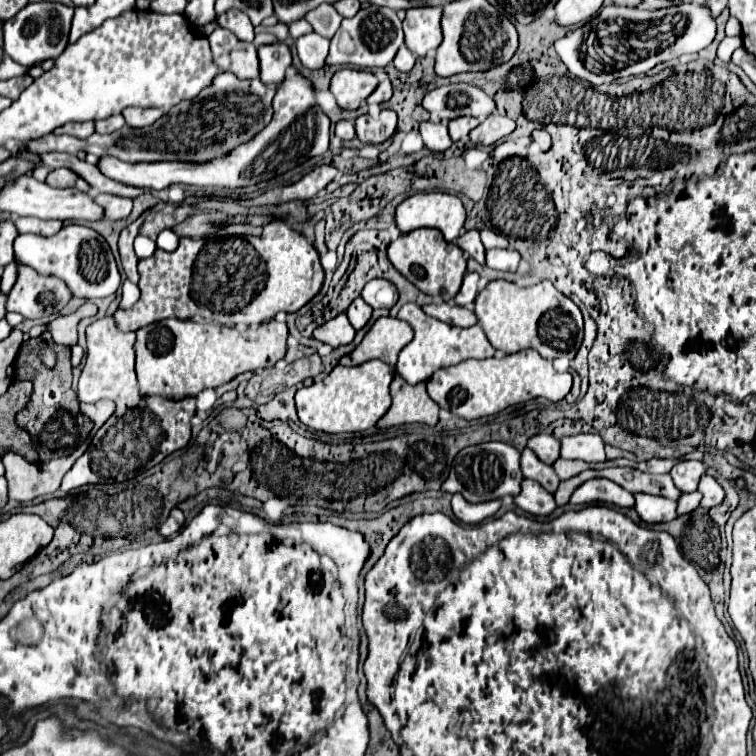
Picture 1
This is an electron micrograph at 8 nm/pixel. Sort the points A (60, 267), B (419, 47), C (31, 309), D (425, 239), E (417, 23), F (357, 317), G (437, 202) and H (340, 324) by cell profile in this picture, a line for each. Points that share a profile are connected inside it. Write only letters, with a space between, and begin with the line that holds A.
A
B E
C
D
F
G
H

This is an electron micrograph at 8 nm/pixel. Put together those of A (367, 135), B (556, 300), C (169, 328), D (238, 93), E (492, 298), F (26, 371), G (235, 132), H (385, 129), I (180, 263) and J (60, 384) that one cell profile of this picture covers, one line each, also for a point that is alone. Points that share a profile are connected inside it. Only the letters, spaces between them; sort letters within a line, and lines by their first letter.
A H
B E
C
D G
F J
I

